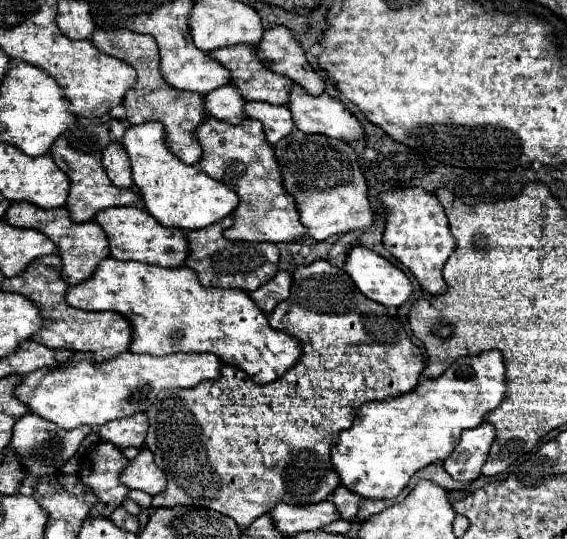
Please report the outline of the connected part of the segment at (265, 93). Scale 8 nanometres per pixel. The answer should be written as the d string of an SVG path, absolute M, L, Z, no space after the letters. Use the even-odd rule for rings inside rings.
M237 45L237 47L223 47L209 53L211 59L221 63L231 73L231 85L235 85L245 101L267 101L271 105L285 105L285 99L289 99L289 87L293 85L291 79L277 75L263 67L263 63L255 55L253 45Z

